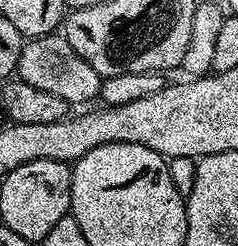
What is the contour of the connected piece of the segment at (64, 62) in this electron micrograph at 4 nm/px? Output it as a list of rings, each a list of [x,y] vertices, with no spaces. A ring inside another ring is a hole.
[[[49,35],[25,40],[20,58],[16,64],[19,80],[30,83],[30,87],[38,87],[38,91],[50,91],[50,95],[58,95],[68,101],[69,106],[84,107],[95,102],[100,96],[101,76],[63,35]],[[87,101],[92,101],[88,102]],[[80,105],[80,106],[76,106]]]

